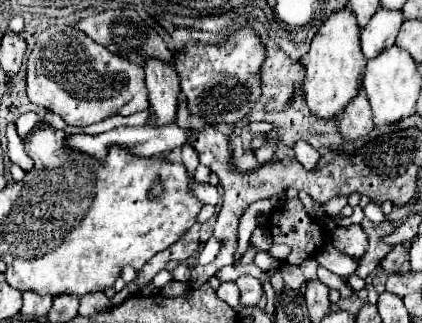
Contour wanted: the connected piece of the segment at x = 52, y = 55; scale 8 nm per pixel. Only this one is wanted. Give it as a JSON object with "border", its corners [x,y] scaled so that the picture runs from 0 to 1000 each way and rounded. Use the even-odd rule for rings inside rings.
{"border":[[[114,80],[95,105],[62,204],[71,316],[137,353],[156,384],[209,390],[275,353],[308,359],[351,341],[341,217],[327,198],[261,167],[185,87]]]}

